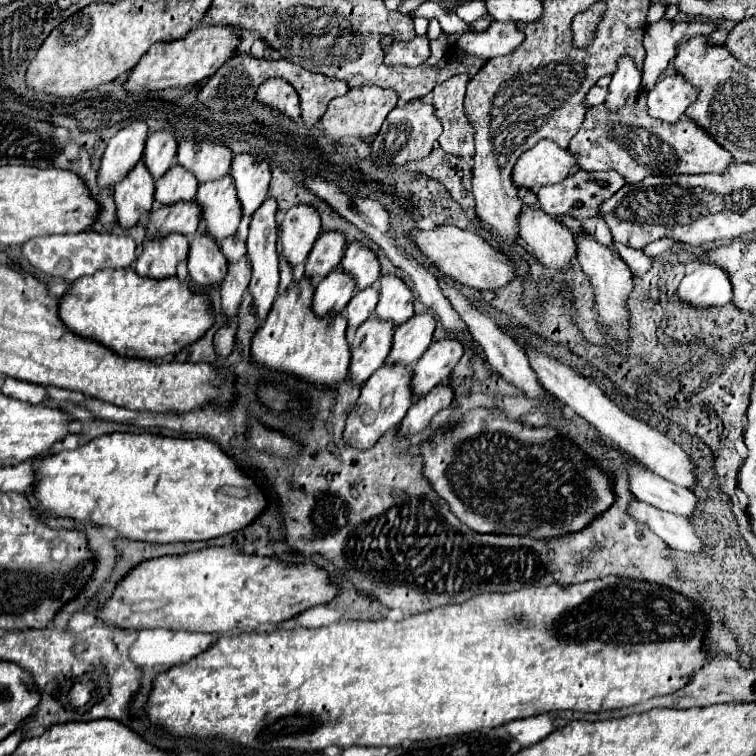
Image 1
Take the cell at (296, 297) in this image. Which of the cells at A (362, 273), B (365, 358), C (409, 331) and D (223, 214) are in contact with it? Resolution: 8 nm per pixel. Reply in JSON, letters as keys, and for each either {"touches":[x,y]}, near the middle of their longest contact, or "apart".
{"A":"apart","B":{"touches":[350,359]},"C":"apart","D":"apart"}

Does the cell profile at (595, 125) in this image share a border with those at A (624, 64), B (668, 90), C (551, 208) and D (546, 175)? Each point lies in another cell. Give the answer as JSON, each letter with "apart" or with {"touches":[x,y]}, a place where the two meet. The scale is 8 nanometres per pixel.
{"A":{"touches":[623,103]},"B":{"touches":[658,118]},"C":{"touches":[606,170]},"D":{"touches":[575,155]}}

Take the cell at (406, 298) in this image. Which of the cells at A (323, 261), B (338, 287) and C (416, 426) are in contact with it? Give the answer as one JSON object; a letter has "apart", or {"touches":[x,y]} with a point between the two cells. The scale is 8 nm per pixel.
{"A":"apart","B":"apart","C":"apart"}

